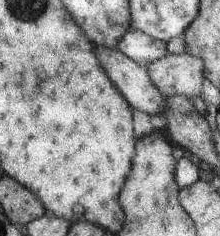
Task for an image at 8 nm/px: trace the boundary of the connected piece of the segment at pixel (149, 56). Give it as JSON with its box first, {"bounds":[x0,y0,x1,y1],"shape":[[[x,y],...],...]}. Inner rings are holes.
{"bounds":[117,29,169,68],"shape":[[[133,29],[122,37],[117,49],[146,68],[169,54],[167,42],[153,39],[141,30]]]}

